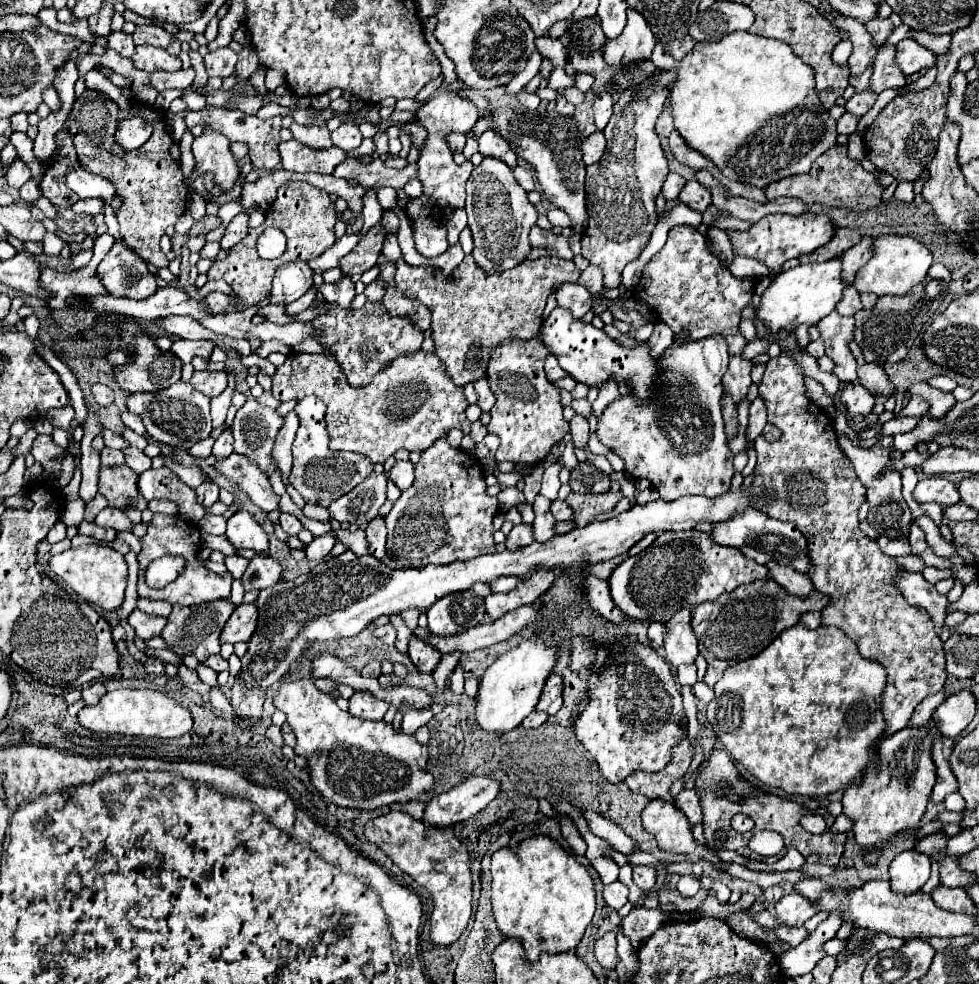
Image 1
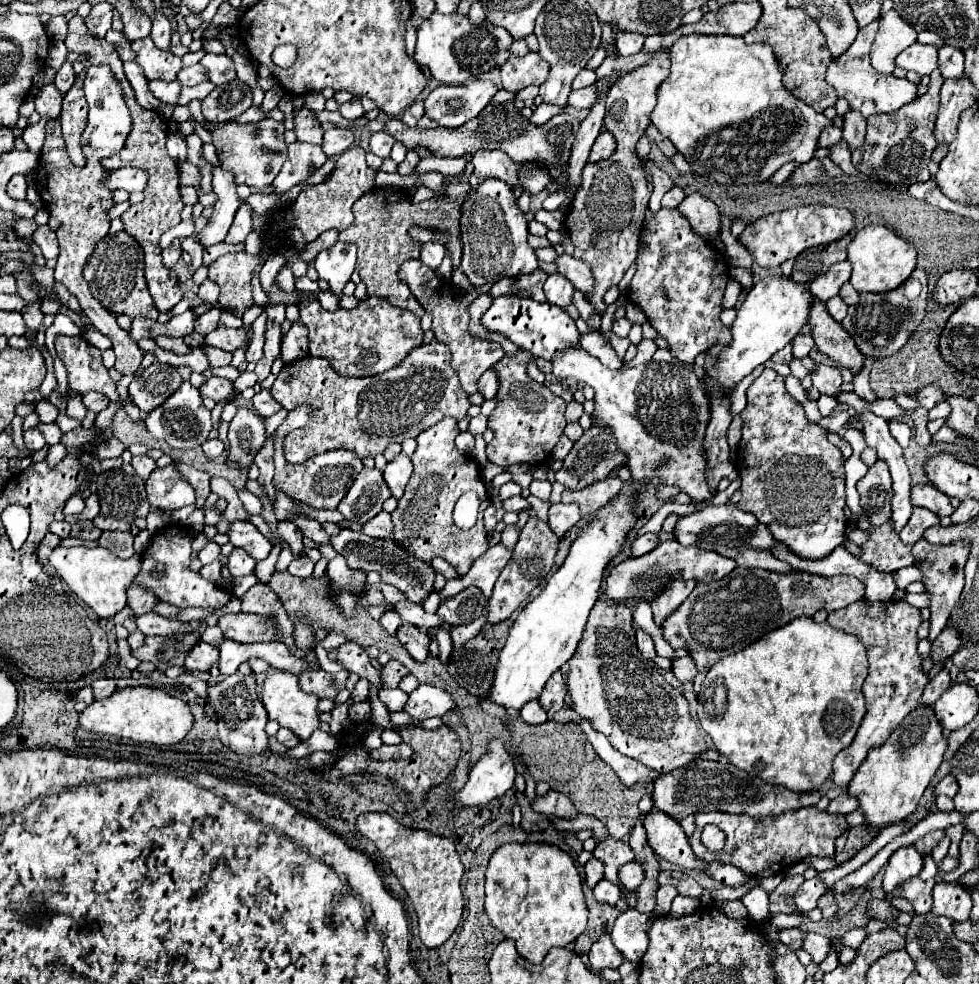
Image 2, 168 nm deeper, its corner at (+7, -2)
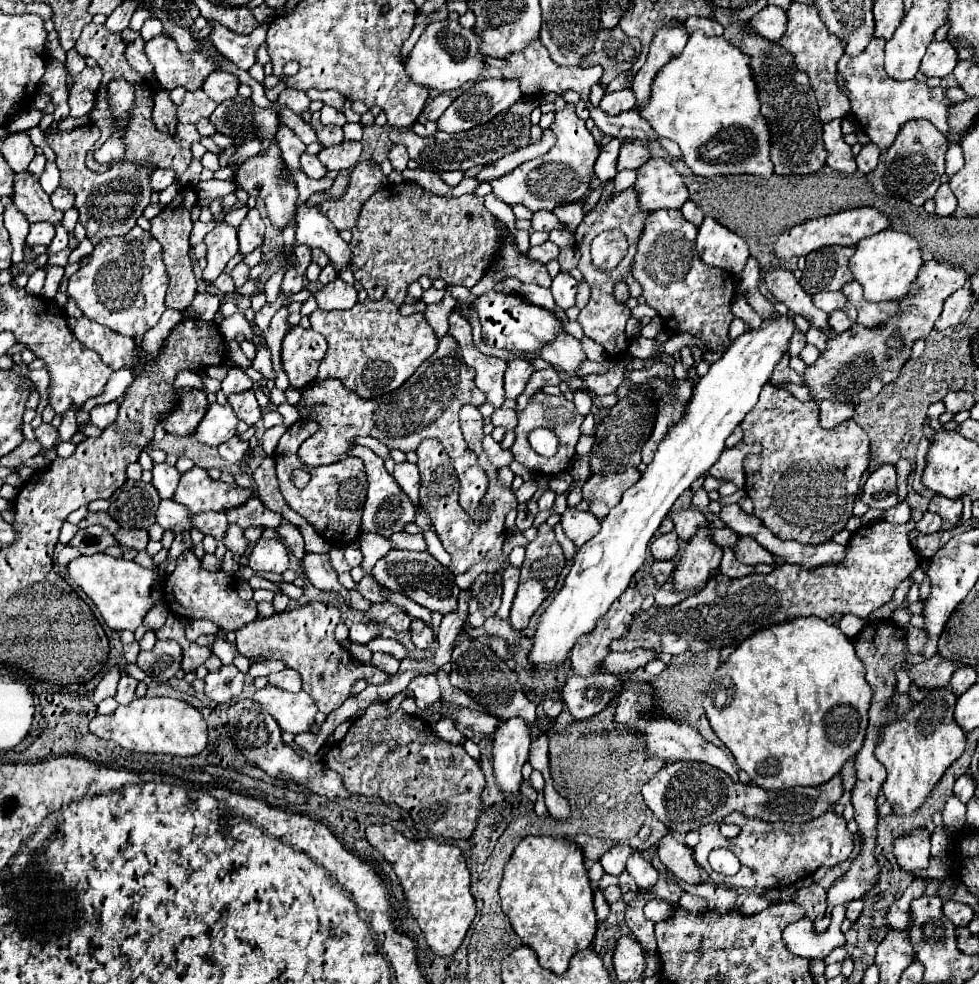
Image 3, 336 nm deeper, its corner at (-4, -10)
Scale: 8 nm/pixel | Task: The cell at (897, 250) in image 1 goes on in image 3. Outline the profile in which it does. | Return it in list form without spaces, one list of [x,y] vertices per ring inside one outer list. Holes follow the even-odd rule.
[[[884,229],[872,237],[858,241],[856,253],[850,257],[850,271],[854,273],[854,279],[862,285],[866,301],[902,299],[910,289],[910,283],[918,275],[920,265],[922,265],[922,257],[916,239],[894,229]]]

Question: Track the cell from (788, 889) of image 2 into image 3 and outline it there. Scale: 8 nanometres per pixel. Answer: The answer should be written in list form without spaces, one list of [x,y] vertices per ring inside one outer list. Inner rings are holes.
[[[812,883],[810,887],[804,887],[794,897],[796,903],[802,903],[806,909],[805,917],[814,922],[824,917],[828,905],[826,905],[826,889],[822,889],[818,883]]]

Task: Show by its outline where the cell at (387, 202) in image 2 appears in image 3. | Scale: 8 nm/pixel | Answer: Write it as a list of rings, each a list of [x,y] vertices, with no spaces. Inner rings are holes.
[[[402,181],[402,183],[388,183],[386,187],[378,189],[360,209],[360,215],[358,215],[358,221],[356,225],[352,227],[352,241],[348,243],[350,245],[350,251],[352,251],[352,273],[354,273],[354,279],[362,283],[362,287],[368,291],[368,295],[372,299],[390,299],[394,305],[402,305],[404,303],[404,297],[406,297],[406,289],[410,283],[418,281],[422,275],[430,277],[432,281],[434,279],[446,279],[450,283],[462,283],[464,287],[472,287],[474,283],[478,283],[484,273],[488,271],[488,267],[492,265],[492,261],[496,259],[498,255],[498,245],[504,243],[504,231],[500,229],[500,221],[484,207],[484,197],[478,197],[474,193],[466,193],[462,197],[442,197],[442,195],[436,195],[424,187],[420,187],[416,181]]]

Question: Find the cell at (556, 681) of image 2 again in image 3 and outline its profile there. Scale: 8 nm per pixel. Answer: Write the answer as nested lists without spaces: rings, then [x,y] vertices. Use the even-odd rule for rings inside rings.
[[[598,673],[590,677],[572,675],[570,679],[566,679],[562,699],[568,705],[568,711],[578,721],[586,721],[598,715],[620,691],[620,687],[622,681],[618,679],[618,675],[610,673]]]

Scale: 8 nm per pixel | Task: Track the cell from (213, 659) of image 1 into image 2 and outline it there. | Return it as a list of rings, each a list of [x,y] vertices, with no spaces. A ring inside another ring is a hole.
[[[199,641],[185,659],[185,669],[189,671],[209,671],[219,663],[219,649]]]

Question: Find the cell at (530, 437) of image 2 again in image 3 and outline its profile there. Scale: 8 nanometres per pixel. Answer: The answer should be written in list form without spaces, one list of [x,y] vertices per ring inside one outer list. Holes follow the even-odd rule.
[[[538,391],[532,397],[532,401],[526,405],[526,409],[518,413],[518,427],[514,429],[516,431],[516,443],[512,447],[514,459],[520,461],[522,465],[526,465],[530,471],[542,473],[542,475],[558,475],[558,473],[566,471],[572,457],[576,455],[576,443],[582,437],[582,429],[580,429],[582,421],[584,421],[584,415],[580,415],[576,411],[572,401],[568,401],[566,397],[552,397],[552,395],[546,395],[546,393]],[[536,427],[546,427],[546,429],[550,429],[558,435],[558,453],[554,457],[542,457],[538,453],[534,453],[534,449],[530,447],[528,433]]]

